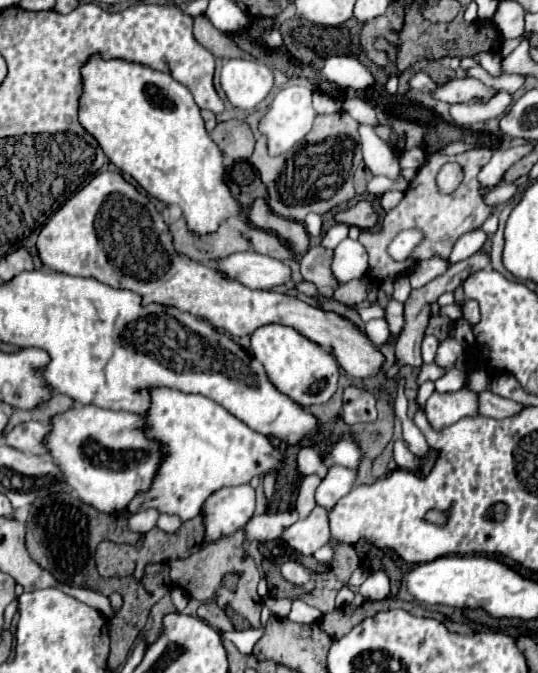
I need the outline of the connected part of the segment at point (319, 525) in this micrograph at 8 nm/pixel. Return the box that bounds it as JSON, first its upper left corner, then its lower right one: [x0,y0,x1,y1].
[281,506,329,556]

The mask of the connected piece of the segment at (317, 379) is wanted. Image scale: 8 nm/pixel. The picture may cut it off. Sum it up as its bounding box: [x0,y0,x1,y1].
[251,326,339,406]

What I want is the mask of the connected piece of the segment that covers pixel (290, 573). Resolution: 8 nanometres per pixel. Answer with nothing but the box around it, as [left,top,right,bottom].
[281,562,311,586]

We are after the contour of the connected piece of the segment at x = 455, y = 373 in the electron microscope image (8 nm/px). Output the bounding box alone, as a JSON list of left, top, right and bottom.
[435,366,465,392]

